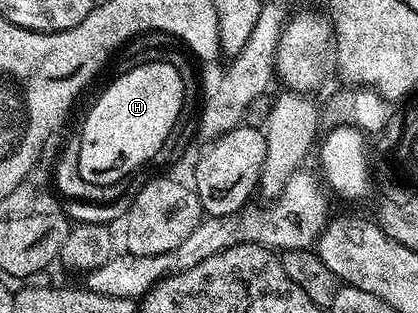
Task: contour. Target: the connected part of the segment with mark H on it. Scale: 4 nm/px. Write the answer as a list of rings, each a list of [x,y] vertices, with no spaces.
[[[144,62],[116,78],[88,110],[80,130],[76,168],[84,182],[120,182],[139,166],[151,163],[170,136],[183,104],[182,76],[166,62]]]

